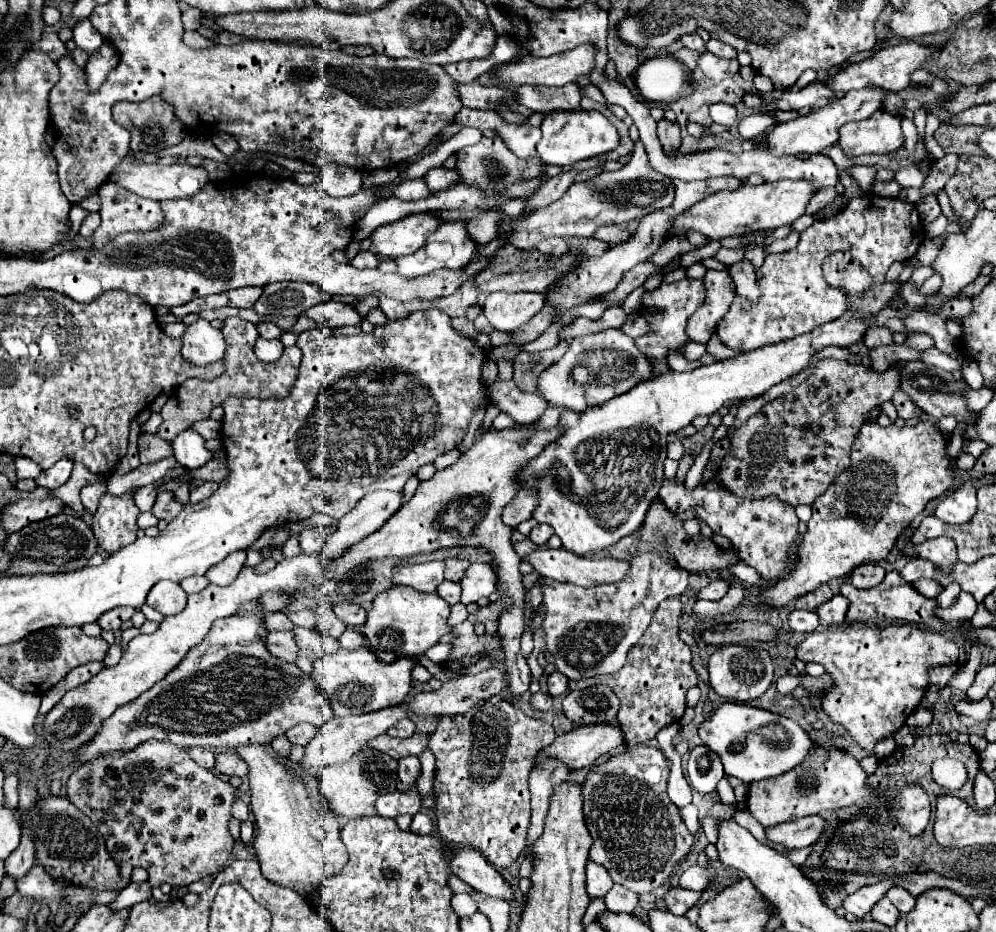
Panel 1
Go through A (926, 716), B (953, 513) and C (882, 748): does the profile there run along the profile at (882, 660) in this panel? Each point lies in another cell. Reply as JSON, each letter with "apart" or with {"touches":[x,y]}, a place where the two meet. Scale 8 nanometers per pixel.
{"A":{"touches":[911,713]},"B":"apart","C":{"touches":[879,739]}}

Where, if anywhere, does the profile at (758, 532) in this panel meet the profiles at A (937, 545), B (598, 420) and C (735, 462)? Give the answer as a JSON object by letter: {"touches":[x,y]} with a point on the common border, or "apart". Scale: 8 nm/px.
{"A":"apart","B":{"touches":[660,488]},"C":{"touches":[751,499]}}

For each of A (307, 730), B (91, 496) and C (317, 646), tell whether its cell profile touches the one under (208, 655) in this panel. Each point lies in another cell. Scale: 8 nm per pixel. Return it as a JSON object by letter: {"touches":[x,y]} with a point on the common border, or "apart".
{"A":{"touches":[302,722]},"B":"apart","C":{"touches":[302,670]}}

